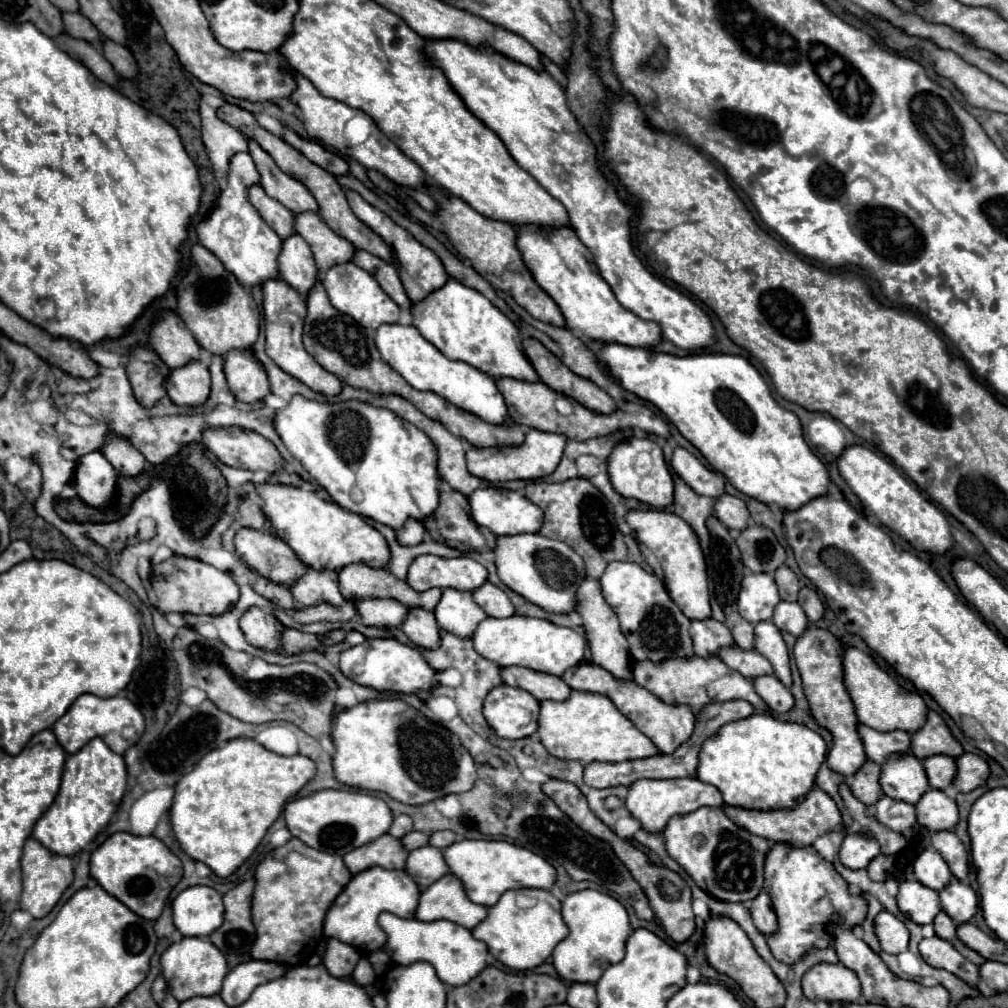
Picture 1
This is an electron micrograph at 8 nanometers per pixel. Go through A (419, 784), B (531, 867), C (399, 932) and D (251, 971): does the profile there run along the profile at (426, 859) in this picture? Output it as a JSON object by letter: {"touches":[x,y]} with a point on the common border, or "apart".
{"A":"apart","B":{"touches":[445,862]},"C":"apart","D":"apart"}

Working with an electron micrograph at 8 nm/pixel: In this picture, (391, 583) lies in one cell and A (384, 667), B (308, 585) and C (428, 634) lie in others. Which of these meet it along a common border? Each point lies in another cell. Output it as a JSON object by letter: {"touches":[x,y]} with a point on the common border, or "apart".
{"A":"apart","B":{"touches":[339,587]},"C":{"touches":[422,608]}}

